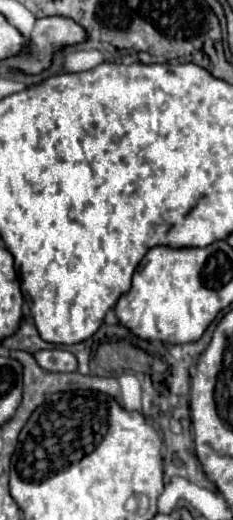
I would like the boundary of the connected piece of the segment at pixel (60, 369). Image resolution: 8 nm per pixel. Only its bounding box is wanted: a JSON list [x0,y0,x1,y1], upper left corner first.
[33,349,77,373]

